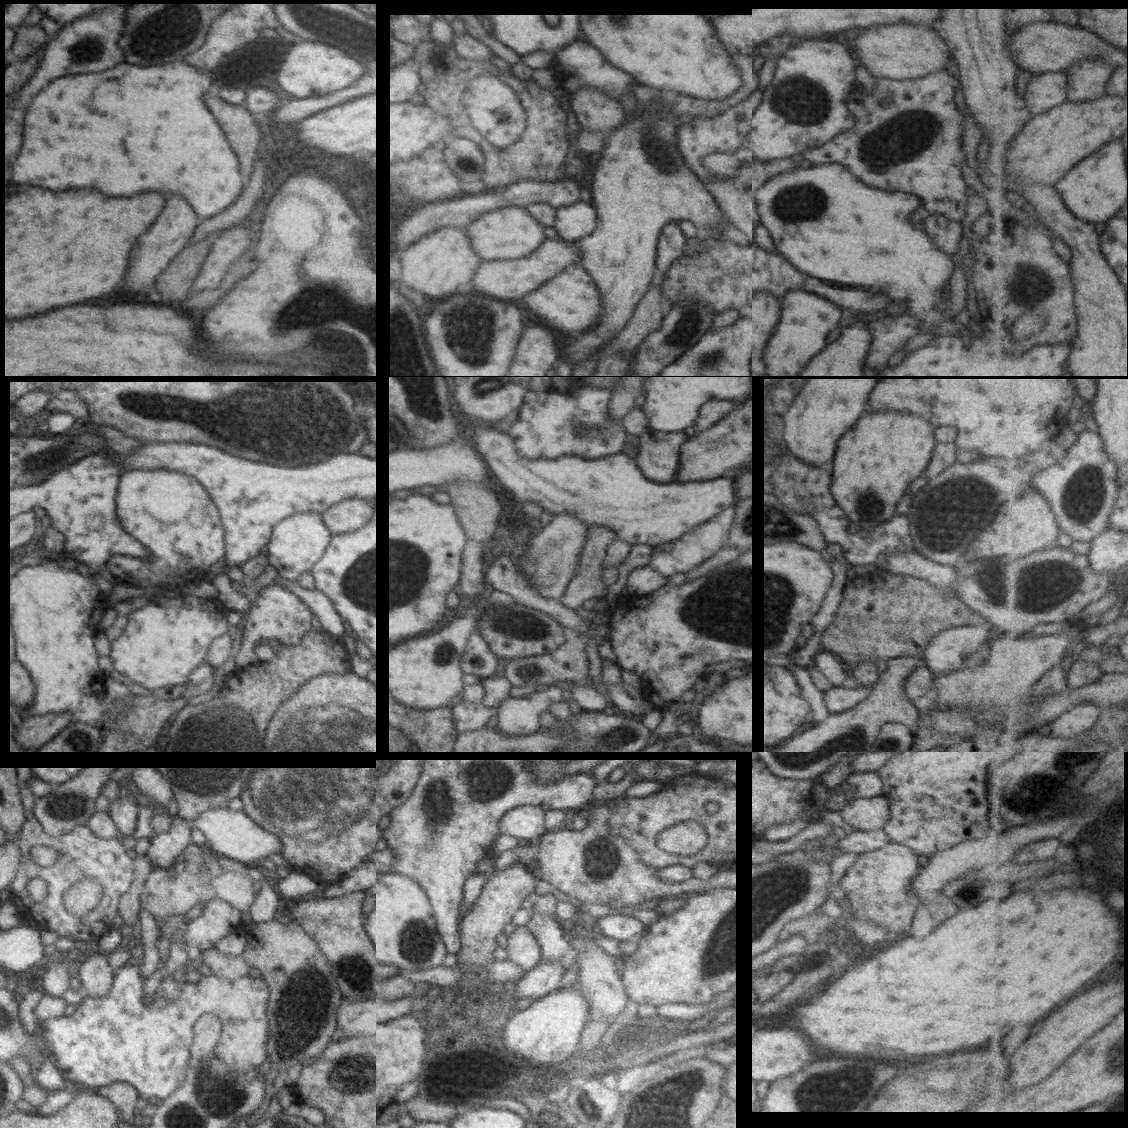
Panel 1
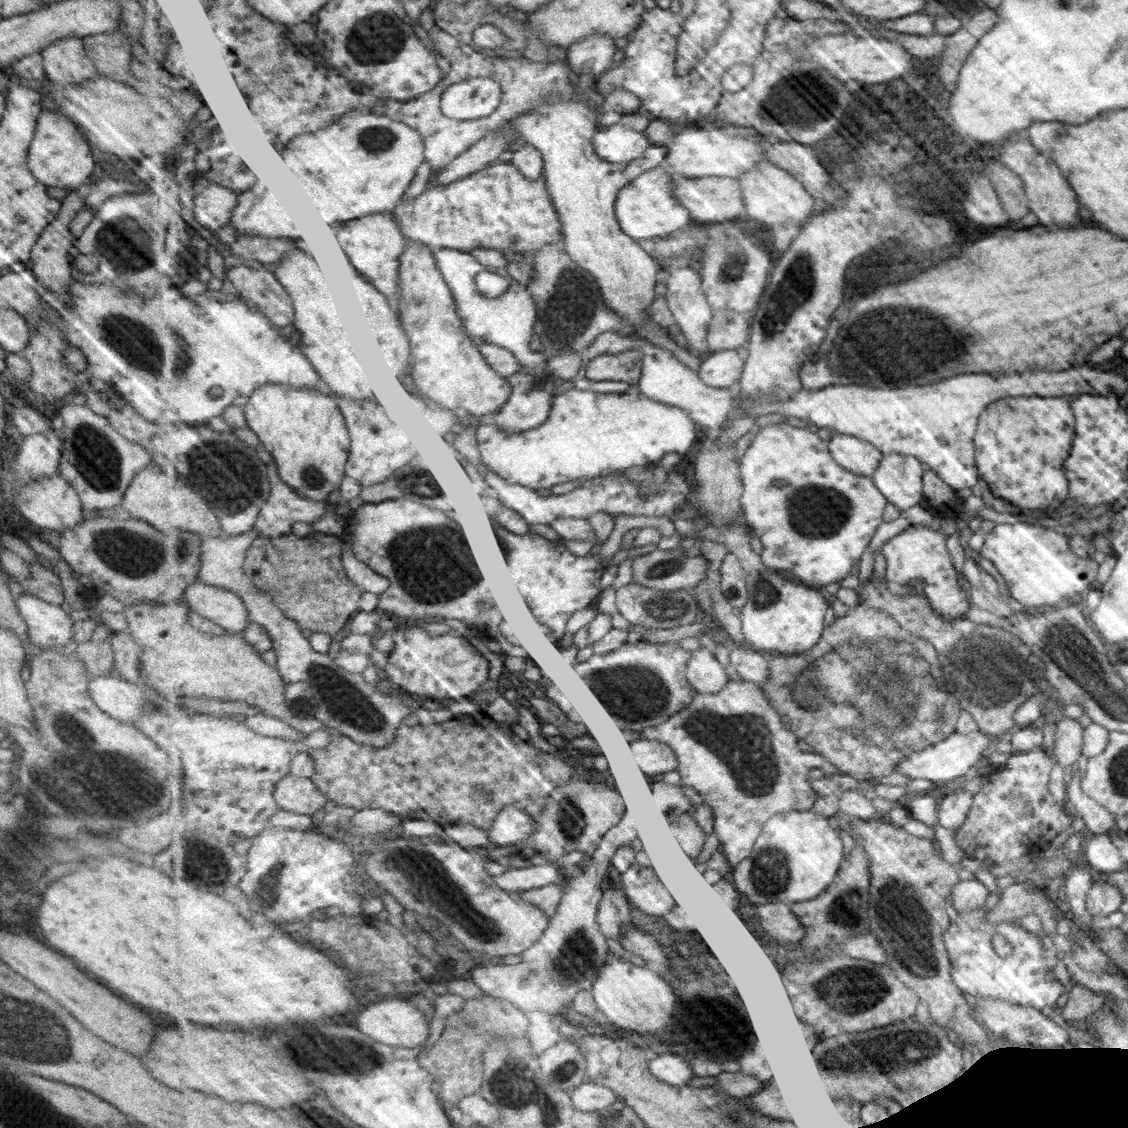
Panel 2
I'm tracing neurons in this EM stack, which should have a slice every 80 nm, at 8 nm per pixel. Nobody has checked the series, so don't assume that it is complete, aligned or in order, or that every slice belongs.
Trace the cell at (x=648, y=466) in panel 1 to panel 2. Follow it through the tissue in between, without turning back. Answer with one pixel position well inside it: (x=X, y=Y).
(x=529, y=408)

